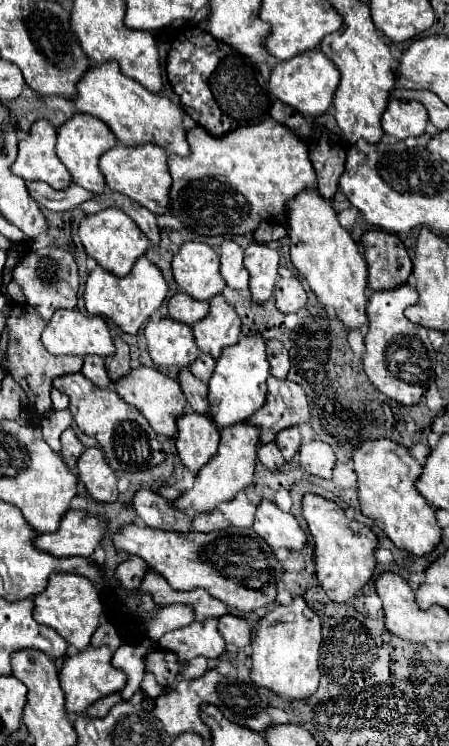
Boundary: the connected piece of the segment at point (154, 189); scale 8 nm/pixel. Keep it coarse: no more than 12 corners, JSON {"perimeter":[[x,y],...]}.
{"perimeter":[[115,145],[101,155],[109,189],[167,211],[167,151]]}

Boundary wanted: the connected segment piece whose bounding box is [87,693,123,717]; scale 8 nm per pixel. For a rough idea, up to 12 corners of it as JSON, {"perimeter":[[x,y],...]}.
{"perimeter":[[111,693],[87,709],[89,717],[105,717],[121,693]]}

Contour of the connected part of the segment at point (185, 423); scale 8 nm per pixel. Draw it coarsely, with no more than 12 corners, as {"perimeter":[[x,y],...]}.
{"perimeter":[[207,415],[177,419],[177,453],[197,473],[217,451]]}

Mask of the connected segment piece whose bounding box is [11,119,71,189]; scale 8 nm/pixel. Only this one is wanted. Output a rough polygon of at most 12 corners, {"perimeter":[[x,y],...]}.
{"perimeter":[[39,119],[19,141],[11,171],[65,189],[71,173],[55,153],[57,129]]}

